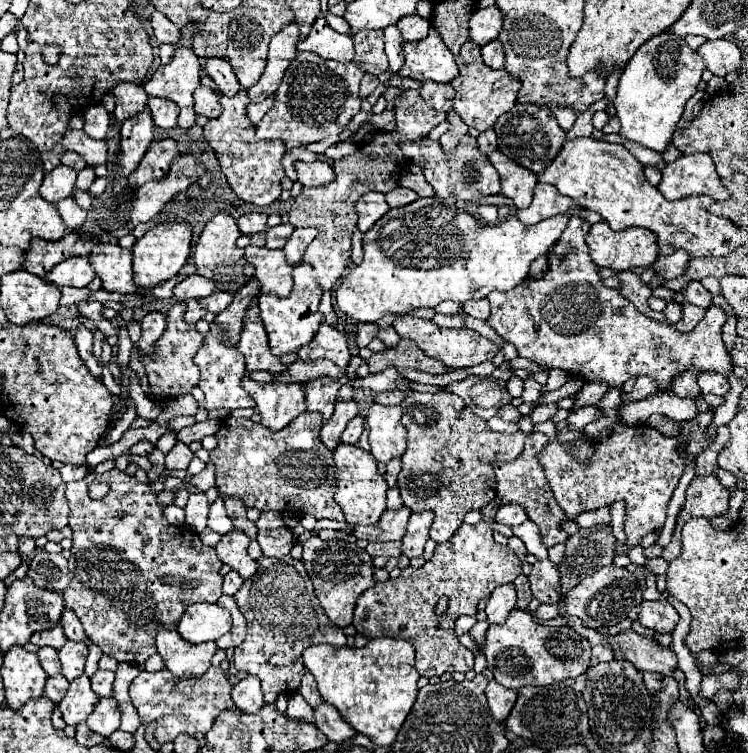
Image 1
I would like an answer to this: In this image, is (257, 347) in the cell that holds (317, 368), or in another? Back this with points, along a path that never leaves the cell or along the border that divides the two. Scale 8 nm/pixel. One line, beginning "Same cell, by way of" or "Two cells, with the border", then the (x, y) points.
Two cells, with the border (247, 372), (267, 372), (272, 376), (281, 376), (288, 371), (289, 365), (299, 360)

